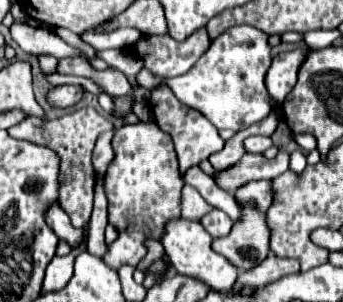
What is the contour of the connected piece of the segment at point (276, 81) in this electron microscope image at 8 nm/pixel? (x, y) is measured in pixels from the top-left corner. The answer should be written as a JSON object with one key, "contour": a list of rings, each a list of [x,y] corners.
{"contour":[[[299,48],[299,50],[291,50],[291,52],[283,52],[277,54],[267,70],[265,76],[265,86],[269,96],[281,104],[285,100],[285,96],[289,94],[289,90],[295,86],[297,82],[297,70],[301,66],[301,58],[305,58],[305,50],[307,48]]]}

